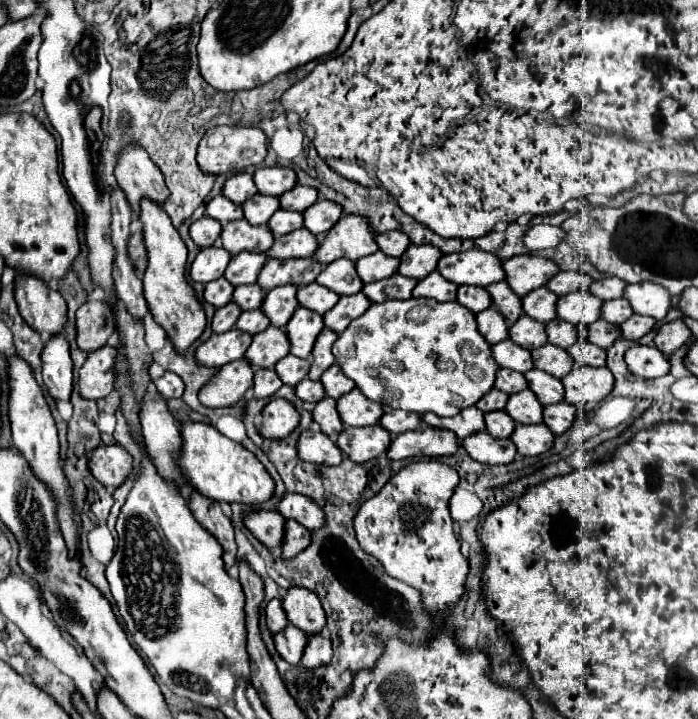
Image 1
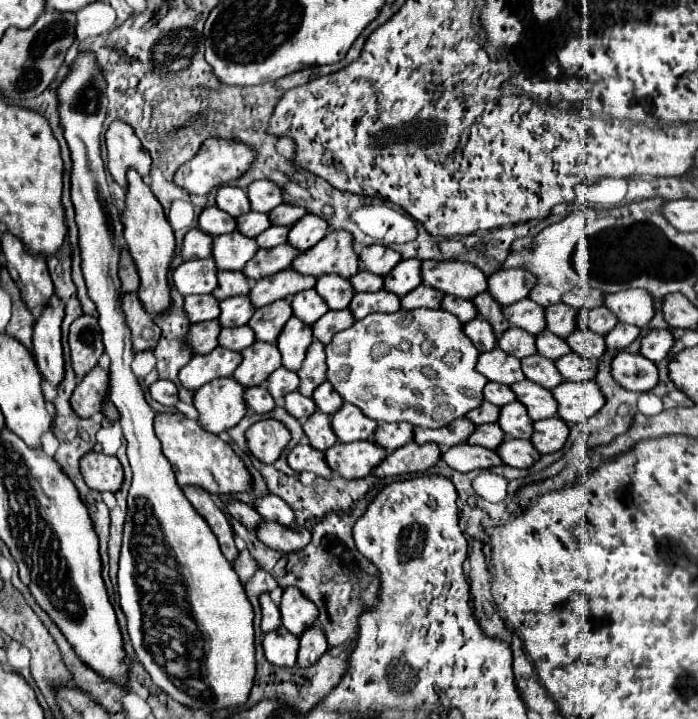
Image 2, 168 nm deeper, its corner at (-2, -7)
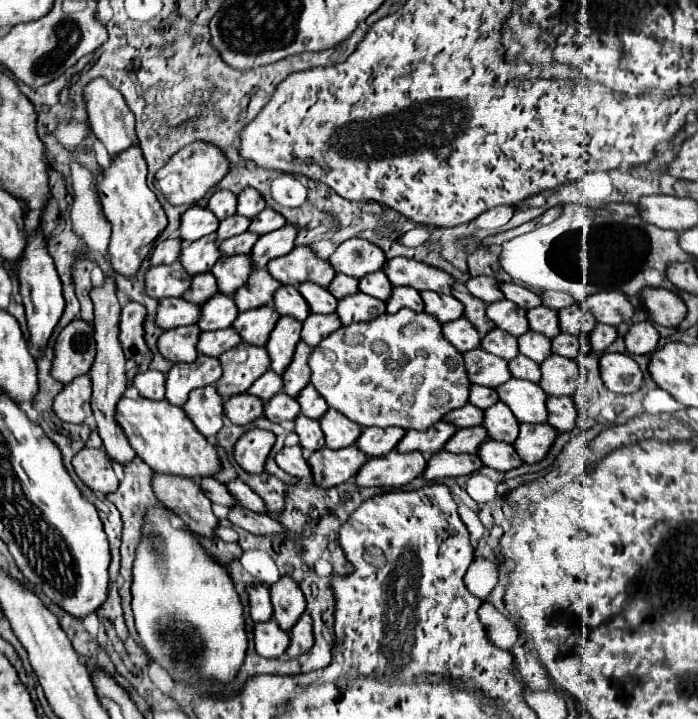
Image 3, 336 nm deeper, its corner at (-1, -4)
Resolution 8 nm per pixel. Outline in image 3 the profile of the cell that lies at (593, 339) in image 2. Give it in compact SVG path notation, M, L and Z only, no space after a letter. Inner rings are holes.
M558 334L552 340L552 352L566 356L570 360L576 360L580 356L580 338L578 336L570 336L570 334Z

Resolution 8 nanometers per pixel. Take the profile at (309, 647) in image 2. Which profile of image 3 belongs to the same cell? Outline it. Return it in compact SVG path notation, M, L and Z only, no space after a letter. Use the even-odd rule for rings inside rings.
M302 614L302 618L296 622L296 626L292 628L292 644L286 650L286 654L290 658L298 658L298 654L306 654L306 650L310 650L310 646L314 646L314 634L312 634L312 618L310 614Z

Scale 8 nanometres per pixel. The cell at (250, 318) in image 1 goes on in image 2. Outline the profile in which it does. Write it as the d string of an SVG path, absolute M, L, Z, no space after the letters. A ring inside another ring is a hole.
M243 325L239 329L221 329L219 333L219 347L231 349L231 351L243 351L253 341L255 341L255 335L251 333L249 325Z

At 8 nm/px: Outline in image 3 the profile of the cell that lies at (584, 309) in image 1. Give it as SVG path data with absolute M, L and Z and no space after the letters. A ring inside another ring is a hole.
M538 306L528 310L528 322L530 330L540 332L548 338L556 338L560 334L560 322L558 322L558 312L550 310L548 306Z

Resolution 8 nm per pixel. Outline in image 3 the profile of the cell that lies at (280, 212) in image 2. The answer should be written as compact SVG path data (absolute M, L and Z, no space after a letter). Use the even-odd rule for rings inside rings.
M264 208L256 218L252 218L252 224L250 224L250 232L256 232L256 234L268 234L272 230L278 230L286 224L286 218L272 210L272 208Z

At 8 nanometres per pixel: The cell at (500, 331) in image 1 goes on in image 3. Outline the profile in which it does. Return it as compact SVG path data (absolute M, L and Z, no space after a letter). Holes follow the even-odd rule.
M466 318L446 322L442 330L446 340L450 340L460 352L468 352L480 346L480 334L478 330L474 330L474 326L470 326L470 322L466 322Z

